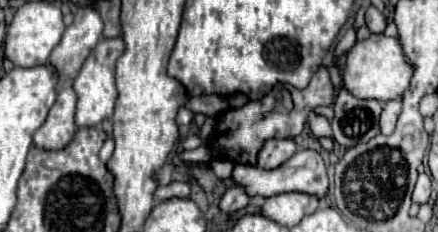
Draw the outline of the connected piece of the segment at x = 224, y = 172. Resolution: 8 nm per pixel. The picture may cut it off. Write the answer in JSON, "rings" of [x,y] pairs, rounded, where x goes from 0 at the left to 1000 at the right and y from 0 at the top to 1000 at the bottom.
{"rings":[[[482,694],[482,728],[491,737],[491,754],[509,780],[523,780],[527,763],[527,728],[532,728],[532,703],[527,694]]]}

